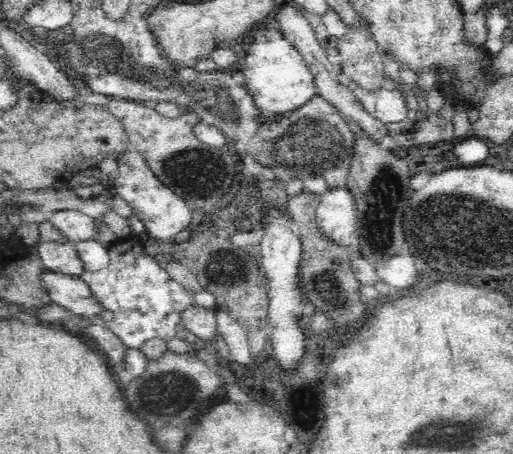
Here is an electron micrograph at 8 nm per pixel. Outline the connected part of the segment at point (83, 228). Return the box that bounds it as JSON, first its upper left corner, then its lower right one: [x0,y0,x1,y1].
[49,210,100,242]

